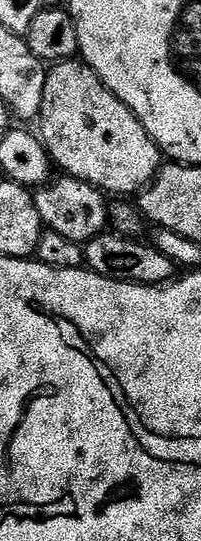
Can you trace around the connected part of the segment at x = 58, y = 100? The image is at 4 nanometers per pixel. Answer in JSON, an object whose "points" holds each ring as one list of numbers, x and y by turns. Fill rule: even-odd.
{"points":[[81,59,62,60,47,71,44,82,44,102,40,117,40,139,50,153,51,161,62,167,61,171,67,176,75,176,78,180,86,180,93,188,102,189,103,193,134,192,141,193,142,189,158,175,158,169,163,167,164,157,156,142,146,133,144,126,104,86,92,69]]}

